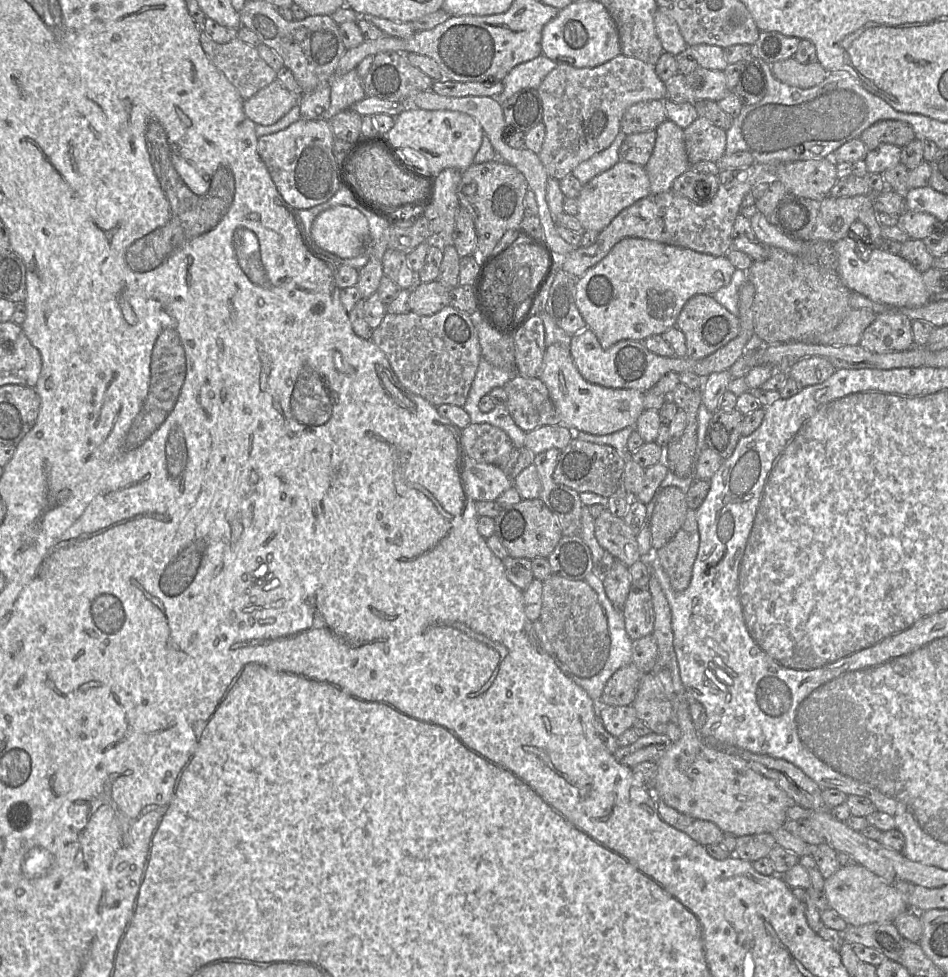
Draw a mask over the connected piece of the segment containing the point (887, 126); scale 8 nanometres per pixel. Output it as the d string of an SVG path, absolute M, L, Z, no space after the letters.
M887 119L878 121L865 129L859 138L870 151L885 144L902 148L917 137L909 123Z

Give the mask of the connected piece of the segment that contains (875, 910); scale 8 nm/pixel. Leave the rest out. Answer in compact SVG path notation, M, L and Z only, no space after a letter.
M859 864L840 867L825 879L823 891L828 899L829 909L836 911L852 926L892 924L898 915L909 909L899 891Z

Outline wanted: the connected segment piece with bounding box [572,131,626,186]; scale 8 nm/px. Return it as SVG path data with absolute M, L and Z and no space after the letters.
M619 131L609 147L580 163L572 171L573 177L583 186L595 176L612 168L620 161L619 149L625 137L626 135Z

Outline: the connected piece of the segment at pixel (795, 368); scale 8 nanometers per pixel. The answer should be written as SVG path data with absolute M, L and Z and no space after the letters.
M811 356L795 362L788 368L787 373L789 377L806 387L826 381L836 370L834 365L826 358Z

